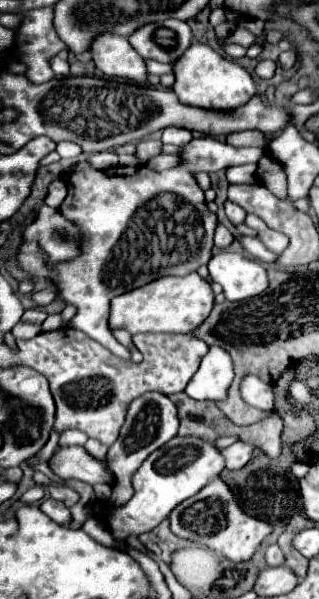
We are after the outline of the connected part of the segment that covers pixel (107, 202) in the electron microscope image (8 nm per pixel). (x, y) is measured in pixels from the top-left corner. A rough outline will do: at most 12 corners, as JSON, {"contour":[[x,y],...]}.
{"contour":[[212,137],[168,171],[78,161],[60,211],[88,237],[28,277],[122,359],[110,299],[206,265],[218,219],[194,173],[258,163]]}

